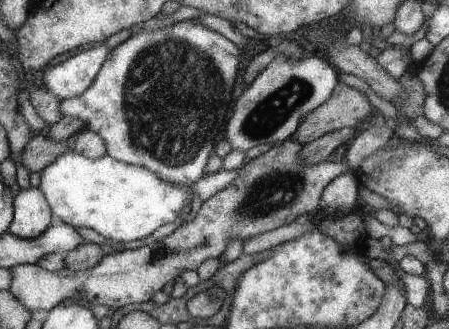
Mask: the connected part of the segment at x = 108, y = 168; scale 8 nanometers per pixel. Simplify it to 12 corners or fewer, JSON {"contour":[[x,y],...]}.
{"contour":[[72,149],[41,171],[54,226],[120,243],[190,201],[150,169]]}

